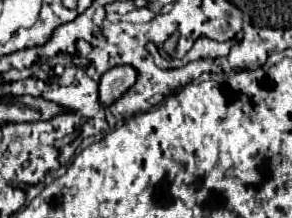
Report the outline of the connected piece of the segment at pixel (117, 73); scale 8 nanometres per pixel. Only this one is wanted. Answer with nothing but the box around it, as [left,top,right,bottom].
[98,65,136,107]

